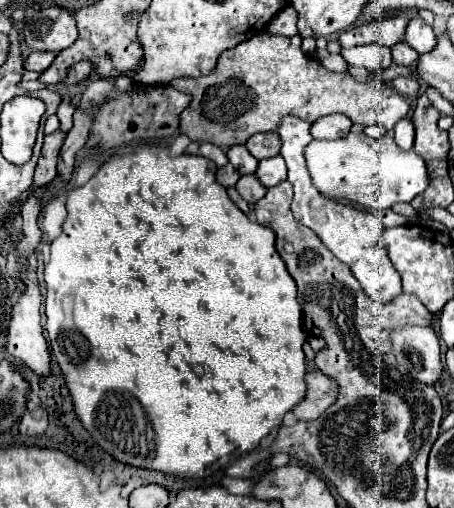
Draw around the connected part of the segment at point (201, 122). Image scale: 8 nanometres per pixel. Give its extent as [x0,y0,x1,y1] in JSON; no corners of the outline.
[171,34,409,148]

